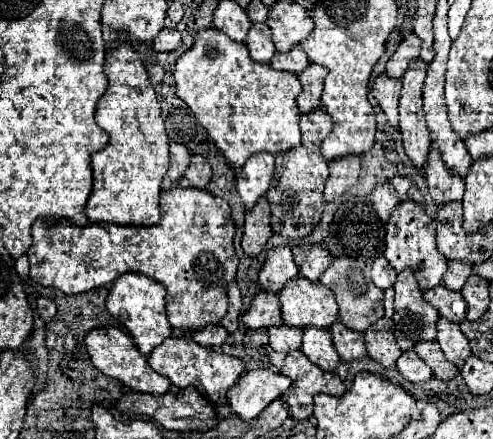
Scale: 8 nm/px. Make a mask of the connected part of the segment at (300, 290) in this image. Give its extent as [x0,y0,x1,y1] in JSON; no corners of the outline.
[279,276,337,328]

